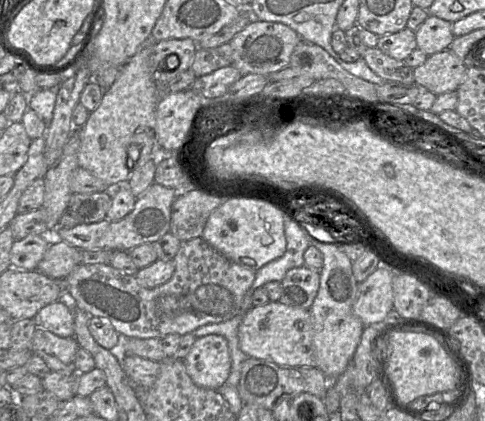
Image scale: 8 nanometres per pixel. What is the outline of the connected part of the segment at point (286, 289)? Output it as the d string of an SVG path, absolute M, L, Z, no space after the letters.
M303 265L287 271L281 281L279 302L309 310L319 289L320 272Z

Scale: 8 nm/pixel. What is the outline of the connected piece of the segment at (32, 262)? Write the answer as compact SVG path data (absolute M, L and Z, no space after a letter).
M30 234L14 240L10 251L10 266L19 270L36 270L50 244L46 235Z

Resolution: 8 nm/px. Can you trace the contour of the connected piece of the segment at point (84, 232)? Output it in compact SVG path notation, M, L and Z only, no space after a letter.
M152 183L136 197L133 210L118 221L103 219L90 224L78 224L73 228L57 227L51 238L63 240L79 250L120 250L129 251L144 243L153 243L170 231L171 206L177 194L171 188Z

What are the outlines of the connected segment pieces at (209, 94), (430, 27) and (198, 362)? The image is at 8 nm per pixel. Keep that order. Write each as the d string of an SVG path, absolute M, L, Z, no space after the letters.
M223 67L210 74L197 77L191 90L206 99L218 99L224 96L229 87L241 77L242 74L235 67Z
M429 15L415 30L417 47L428 56L448 49L455 36L451 22Z
M216 334L197 338L182 361L192 381L211 390L226 383L232 366L227 340Z

